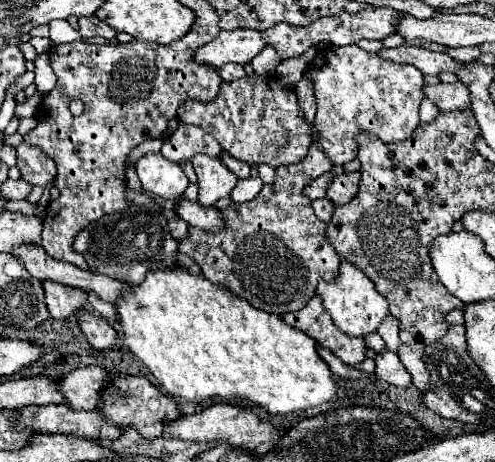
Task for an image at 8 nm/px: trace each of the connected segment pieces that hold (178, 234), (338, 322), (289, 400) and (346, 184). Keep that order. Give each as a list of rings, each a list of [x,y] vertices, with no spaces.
[[[173,218],[173,220],[169,220],[167,222],[167,226],[169,226],[169,232],[171,232],[171,236],[175,238],[175,240],[183,240],[185,236],[187,236],[187,222],[185,220],[181,220],[181,218]]]
[[[341,258],[339,274],[331,282],[325,282],[325,280],[319,282],[317,294],[323,298],[323,306],[329,310],[335,326],[349,336],[365,336],[375,332],[379,322],[389,314],[389,308],[387,308],[389,304],[377,292],[375,284],[355,264],[351,264],[345,258]]]
[[[183,266],[149,272],[143,284],[131,286],[131,292],[127,290],[119,296],[115,308],[125,348],[151,370],[171,396],[189,402],[203,402],[213,396],[221,396],[223,400],[243,398],[263,406],[269,414],[289,414],[337,398],[331,370],[317,356],[311,336],[285,324],[279,316],[253,308],[225,286],[211,284],[205,276],[191,274]]]
[[[359,172],[339,174],[331,180],[327,188],[327,198],[333,204],[347,204],[349,200],[353,200],[357,190],[359,190]]]

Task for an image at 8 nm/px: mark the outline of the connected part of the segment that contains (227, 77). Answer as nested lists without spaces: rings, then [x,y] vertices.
[[[225,64],[225,66],[221,66],[217,72],[219,72],[219,78],[223,78],[225,82],[239,80],[241,76],[245,76],[245,70],[243,70],[241,64]]]

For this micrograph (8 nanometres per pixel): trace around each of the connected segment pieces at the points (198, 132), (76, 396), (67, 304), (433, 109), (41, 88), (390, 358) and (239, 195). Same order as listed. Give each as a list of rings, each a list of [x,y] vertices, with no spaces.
[[[179,122],[173,136],[161,148],[161,154],[171,162],[189,162],[199,152],[219,158],[221,146],[211,134],[203,132],[203,128],[185,122]]]
[[[87,366],[69,372],[61,382],[59,390],[67,398],[67,406],[75,410],[97,410],[99,392],[105,382],[111,382],[113,374],[101,366]]]
[[[43,280],[45,304],[51,318],[69,318],[77,310],[81,310],[87,302],[87,292],[79,288],[71,288],[53,280]]]
[[[429,100],[421,102],[421,122],[431,122],[437,114],[439,114],[439,108],[433,102]]]
[[[39,54],[33,62],[35,62],[35,80],[33,80],[33,84],[37,86],[37,92],[41,96],[45,96],[47,92],[51,92],[55,88],[57,78],[55,78],[51,66],[49,66],[47,54]]]
[[[387,348],[377,352],[375,356],[375,376],[377,380],[383,380],[399,388],[411,386],[411,374],[405,372],[405,366],[401,364],[399,356]]]
[[[245,178],[245,180],[239,180],[237,186],[233,188],[231,192],[231,200],[233,202],[249,202],[255,194],[259,194],[263,188],[263,182],[259,178]]]

